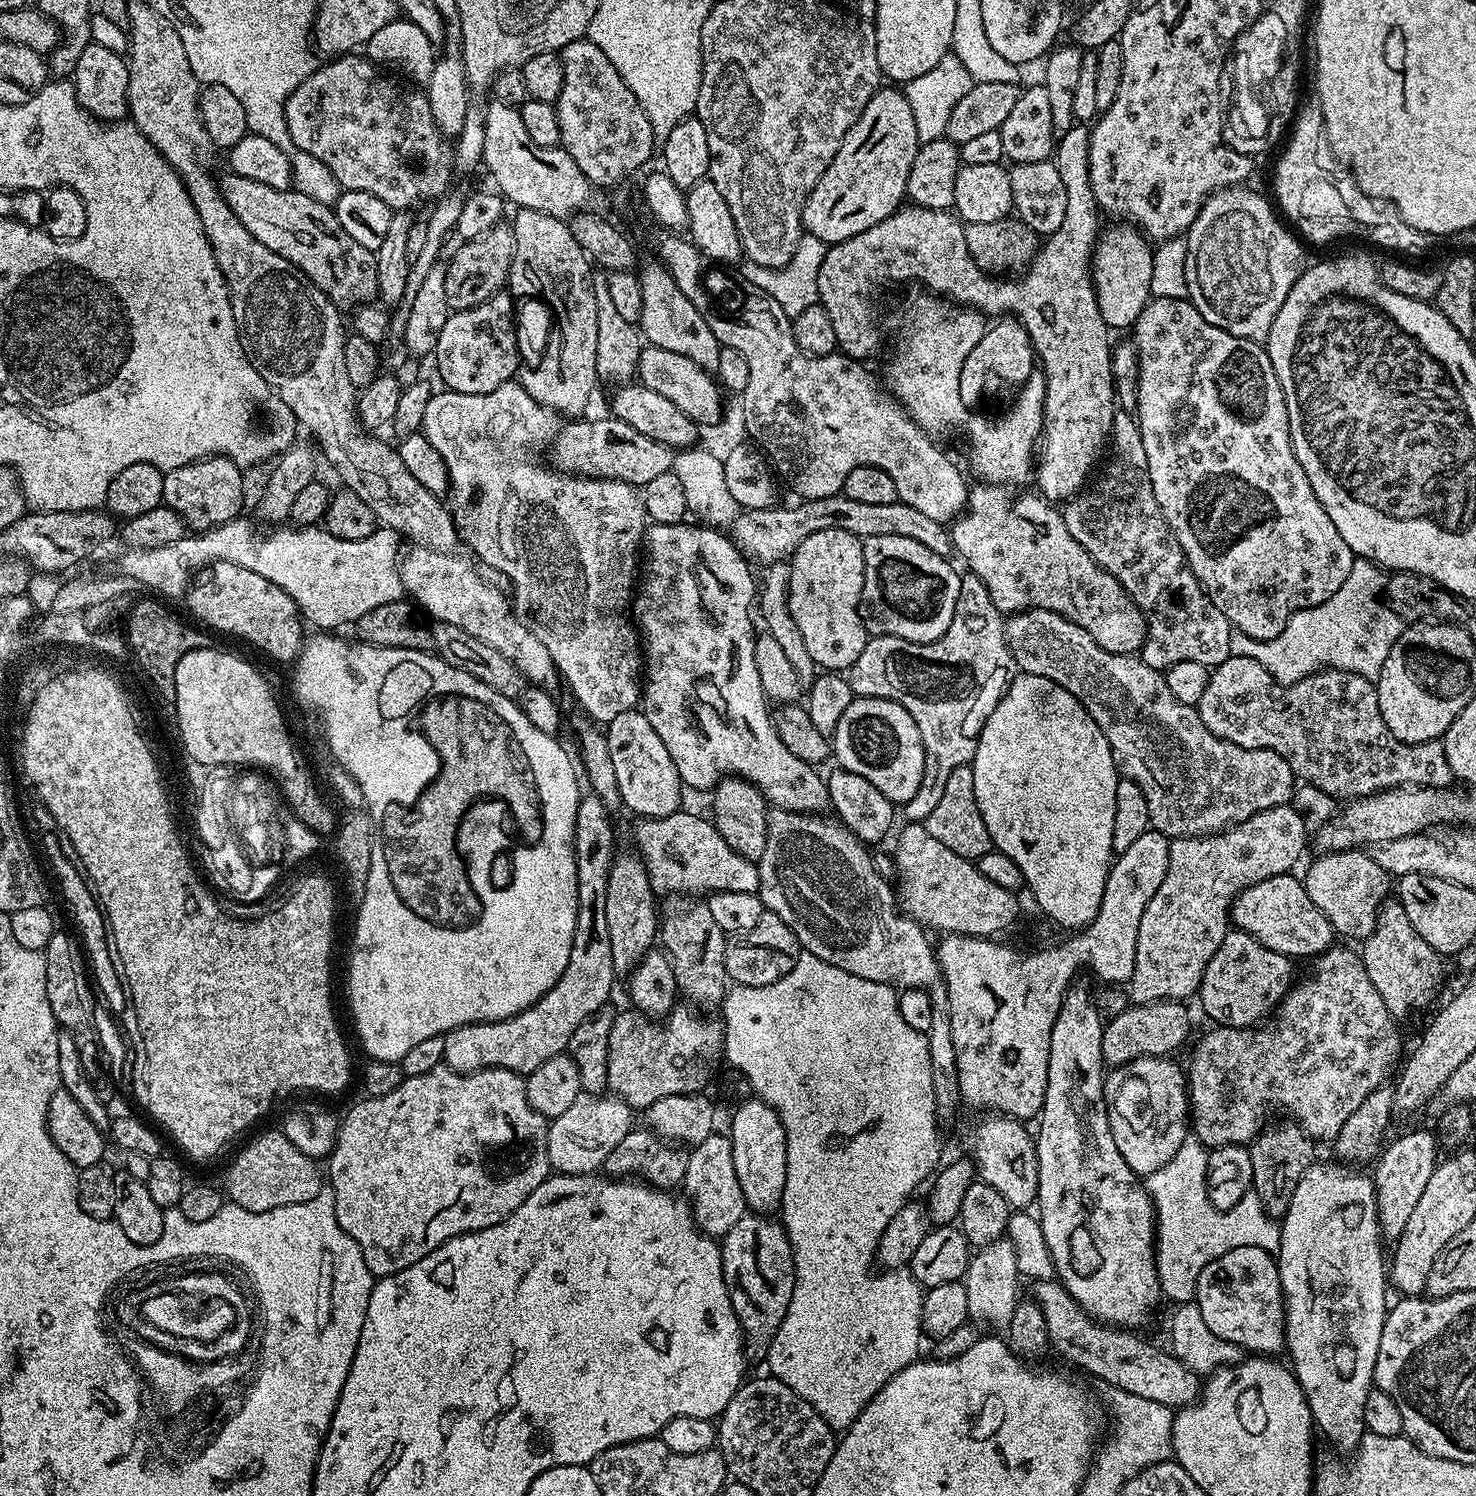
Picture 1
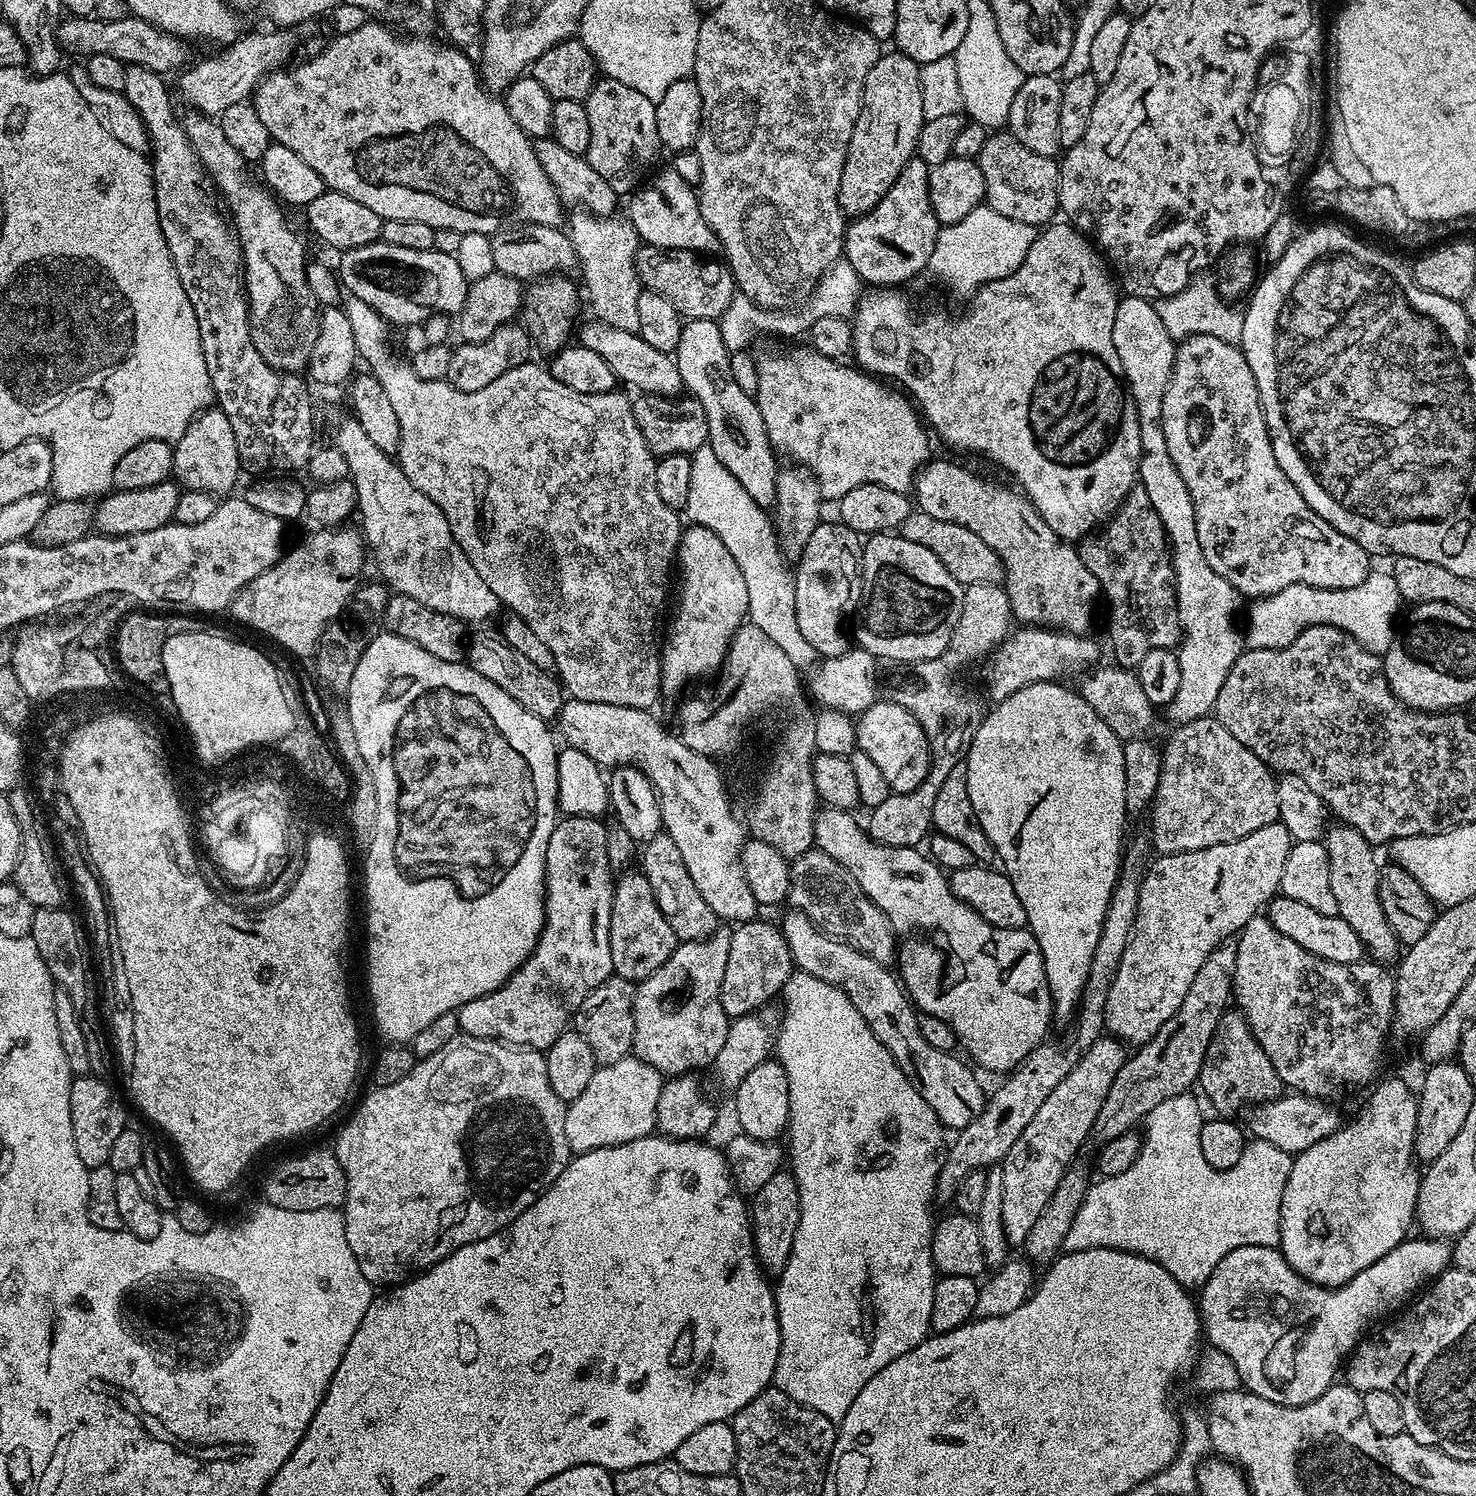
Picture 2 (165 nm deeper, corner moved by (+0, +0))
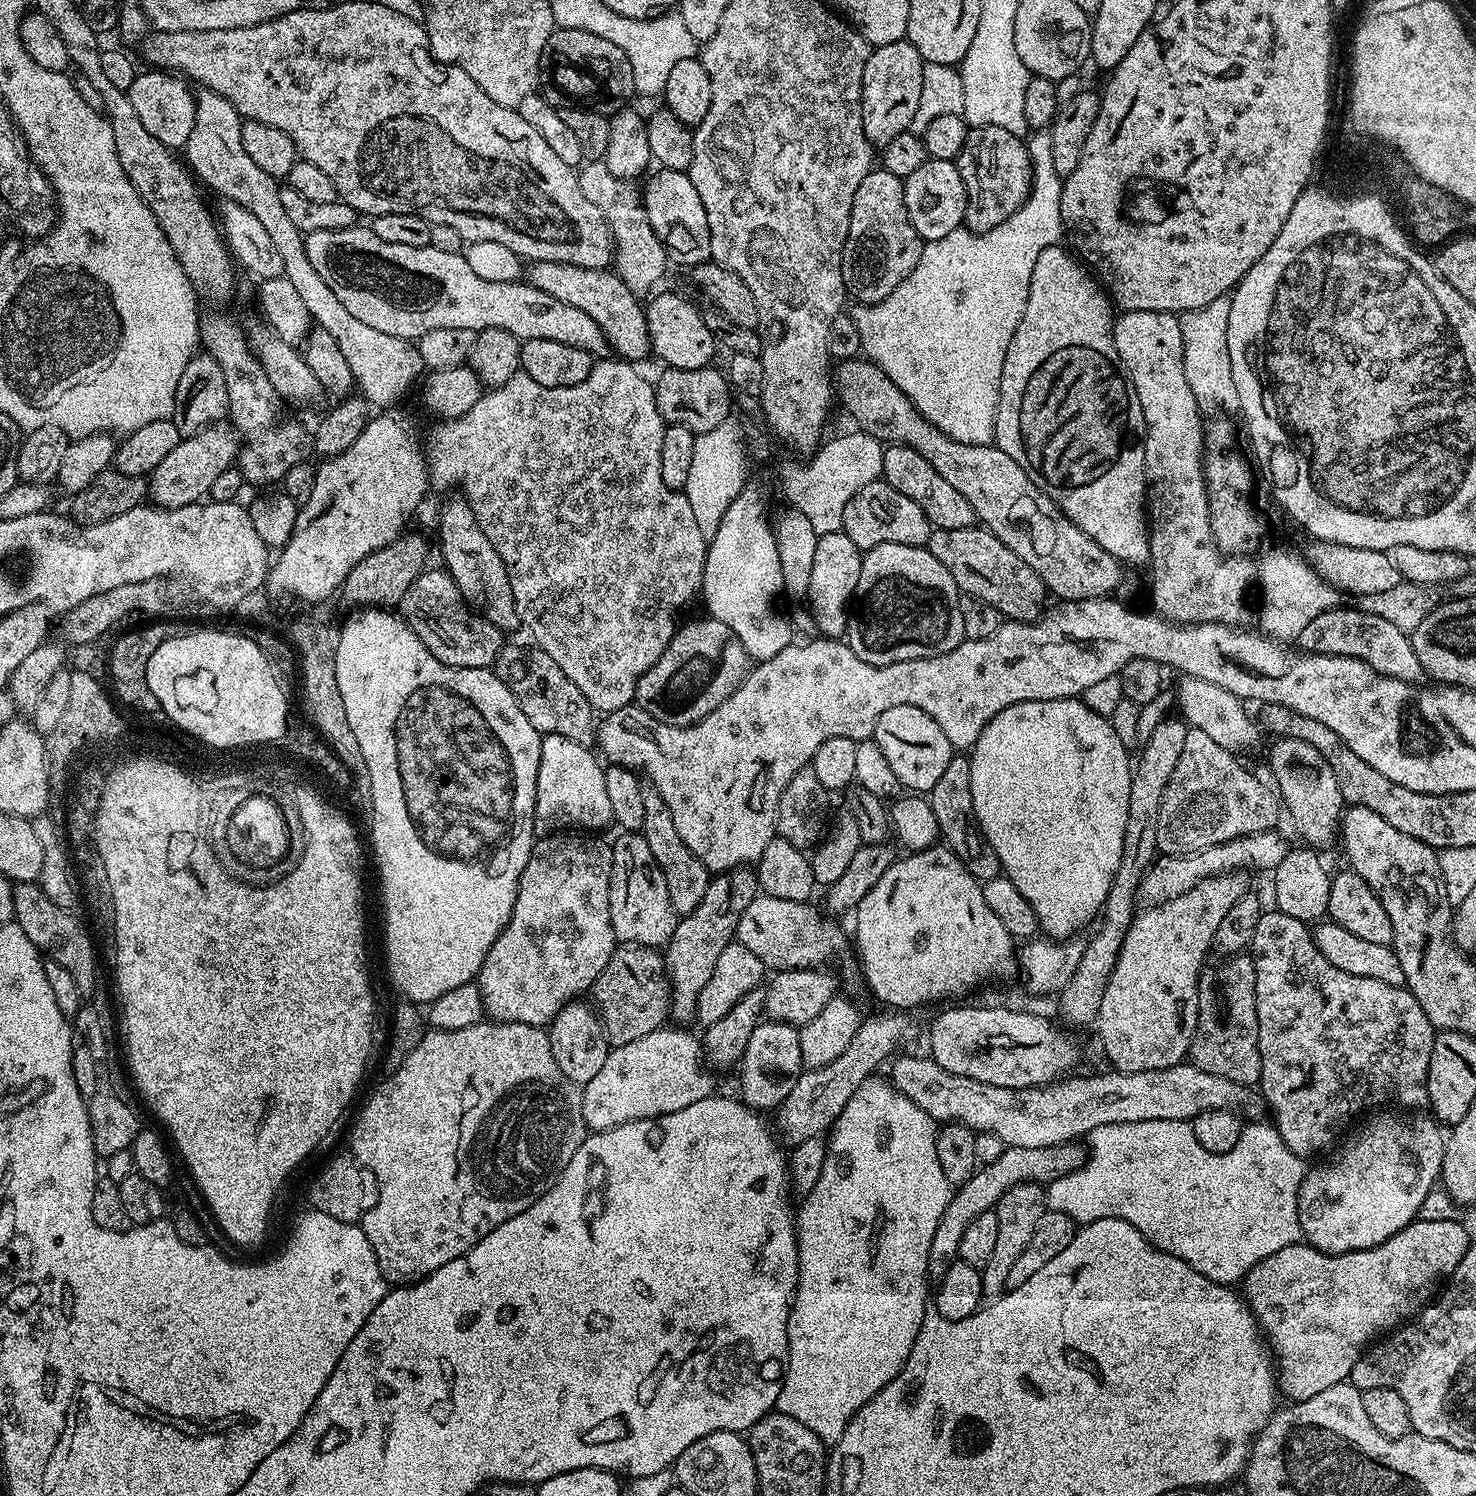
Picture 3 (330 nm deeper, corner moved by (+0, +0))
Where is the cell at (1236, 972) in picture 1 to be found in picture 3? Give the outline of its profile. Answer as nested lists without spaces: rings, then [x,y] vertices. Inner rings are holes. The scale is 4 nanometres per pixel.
[[[1275,910],[1261,911],[1258,927],[1254,929],[1254,938],[1250,945],[1250,955],[1256,971],[1258,1050],[1262,1058],[1262,1074],[1260,1075],[1258,1091],[1265,1105],[1270,1109],[1270,1116],[1272,1112],[1271,1123],[1278,1130],[1284,1145],[1294,1155],[1309,1158],[1308,1156],[1314,1155],[1315,1152],[1322,1151],[1336,1135],[1339,1137],[1353,1123],[1352,1116],[1358,1115],[1363,1108],[1399,1106],[1404,1110],[1420,1110],[1427,1105],[1430,1054],[1434,1050],[1434,1042],[1438,1033],[1433,1028],[1430,1018],[1426,1018],[1426,1014],[1422,1014],[1422,1006],[1418,1006],[1414,994],[1410,994],[1407,987],[1390,986],[1386,982],[1378,982],[1378,978],[1366,978],[1358,974],[1346,974],[1346,970],[1338,970],[1338,966],[1334,966],[1334,962],[1328,961],[1322,955],[1322,950],[1318,950],[1315,935],[1310,931],[1309,925],[1305,921],[1290,918],[1290,914],[1282,914]]]

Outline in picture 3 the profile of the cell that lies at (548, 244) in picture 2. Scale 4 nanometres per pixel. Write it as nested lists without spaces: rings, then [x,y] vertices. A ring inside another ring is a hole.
[[[545,260],[535,261],[529,268],[532,269],[529,272],[527,269],[527,283],[550,294],[550,298],[558,302],[570,302],[570,306],[578,306],[578,310],[590,314],[590,318],[594,318],[594,322],[598,324],[602,334],[608,339],[609,349],[617,357],[629,362],[649,359],[652,347],[650,346],[650,334],[646,330],[645,305],[641,297],[632,292],[615,271],[608,268],[587,268]]]

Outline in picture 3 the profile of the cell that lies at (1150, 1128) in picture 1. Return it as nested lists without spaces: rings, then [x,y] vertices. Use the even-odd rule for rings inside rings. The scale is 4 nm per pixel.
[[[1071,1142],[1050,1145],[1042,1149],[1005,1147],[1004,1152],[998,1158],[994,1158],[994,1162],[977,1167],[976,1173],[953,1191],[951,1202],[946,1206],[942,1218],[938,1218],[934,1238],[930,1238],[929,1277],[943,1276],[944,1271],[959,1257],[962,1234],[966,1234],[966,1226],[970,1226],[970,1222],[974,1222],[974,1218],[978,1218],[978,1214],[993,1211],[997,1202],[1002,1198],[1002,1194],[1006,1194],[1006,1190],[1019,1184],[1046,1186],[1052,1180],[1062,1178],[1081,1168],[1085,1159],[1085,1149],[1079,1143]]]

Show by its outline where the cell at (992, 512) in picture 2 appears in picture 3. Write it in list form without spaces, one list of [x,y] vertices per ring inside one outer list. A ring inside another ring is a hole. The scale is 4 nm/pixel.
[[[901,444],[887,445],[884,448],[882,470],[883,480],[894,486],[898,494],[906,494],[906,498],[922,506],[922,514],[926,514],[933,528],[958,530],[973,527],[977,523],[970,502],[966,502],[966,498],[962,498],[962,494],[958,494],[958,490],[954,490],[954,486],[950,486],[950,482],[946,482],[946,478],[942,478],[942,474],[938,474],[938,470],[934,470],[934,466],[930,466],[922,454],[918,454],[918,450],[910,450],[910,446]]]

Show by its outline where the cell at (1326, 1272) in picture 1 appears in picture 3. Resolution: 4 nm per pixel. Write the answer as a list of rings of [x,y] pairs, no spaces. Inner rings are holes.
[[[1380,1110],[1372,1115],[1376,1114],[1365,1124],[1357,1123],[1343,1137],[1344,1145],[1329,1160],[1322,1161],[1317,1168],[1309,1167],[1304,1173],[1298,1194],[1300,1231],[1303,1239],[1319,1252],[1342,1254],[1366,1250],[1386,1242],[1421,1215],[1420,1207],[1423,1206],[1424,1199],[1431,1194],[1435,1184],[1437,1187],[1440,1180],[1446,1139],[1441,1125],[1431,1115],[1420,1110],[1411,1114]]]

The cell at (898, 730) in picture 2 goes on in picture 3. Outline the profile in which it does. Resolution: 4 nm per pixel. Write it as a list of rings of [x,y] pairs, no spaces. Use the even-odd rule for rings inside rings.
[[[893,706],[886,710],[886,714],[878,718],[874,739],[882,754],[886,754],[890,770],[898,774],[900,785],[916,794],[931,793],[934,782],[942,778],[954,755],[950,738],[946,738],[942,726],[938,726],[926,710],[918,710],[918,706]]]

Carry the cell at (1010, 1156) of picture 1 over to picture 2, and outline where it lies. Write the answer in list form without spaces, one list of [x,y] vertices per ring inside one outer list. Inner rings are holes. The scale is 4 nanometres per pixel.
[[[788,910],[784,921],[779,921],[778,927],[790,946],[793,965],[799,971],[814,974],[814,978],[836,984],[844,991],[846,998],[854,1002],[858,1014],[866,1018],[866,1026],[870,1026],[874,1038],[878,1038],[878,1042],[882,1042],[882,1046],[890,1050],[902,1074],[906,1074],[914,1090],[918,1090],[918,1094],[926,1098],[926,1106],[930,1106],[930,1110],[938,1114],[945,1129],[959,1130],[976,1119],[986,1103],[986,1091],[980,1085],[979,1078],[956,1054],[938,1050],[938,1046],[930,1046],[930,1042],[922,1038],[918,1030],[917,1009],[908,999],[908,993],[904,991],[897,973],[889,965],[874,962],[874,958],[870,958],[862,950],[836,940],[833,936],[827,936],[801,912]]]

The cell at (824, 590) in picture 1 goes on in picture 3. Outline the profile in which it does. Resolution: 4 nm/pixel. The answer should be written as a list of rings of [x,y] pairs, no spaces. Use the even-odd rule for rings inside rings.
[[[844,531],[818,538],[818,551],[814,554],[814,570],[810,570],[810,586],[806,603],[812,607],[812,620],[821,637],[840,638],[848,626],[848,609],[856,595],[858,574],[862,574],[862,550],[850,542]]]

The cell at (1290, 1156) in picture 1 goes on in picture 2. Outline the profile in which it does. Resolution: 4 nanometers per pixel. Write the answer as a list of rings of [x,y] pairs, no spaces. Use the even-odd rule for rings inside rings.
[[[1239,1010],[1225,1012],[1218,1022],[1218,1030],[1214,1030],[1214,1038],[1210,1038],[1210,1046],[1202,1062],[1198,1088],[1208,1095],[1216,1114],[1236,1114],[1232,1112],[1239,1108],[1247,1109],[1285,1095],[1286,1089],[1278,1078],[1278,1070],[1274,1070],[1270,1058],[1266,1058],[1266,1050],[1258,1046],[1246,1018]]]

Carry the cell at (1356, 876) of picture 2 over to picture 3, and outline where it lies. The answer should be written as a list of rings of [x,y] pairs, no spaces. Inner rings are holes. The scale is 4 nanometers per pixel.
[[[1278,736],[1271,741],[1268,748],[1268,768],[1276,779],[1279,799],[1283,811],[1292,819],[1296,832],[1305,845],[1317,850],[1325,850],[1338,840],[1340,821],[1346,811],[1342,798],[1342,790],[1338,790],[1338,778],[1334,778],[1334,770],[1326,758],[1310,742],[1302,742],[1302,738]]]

